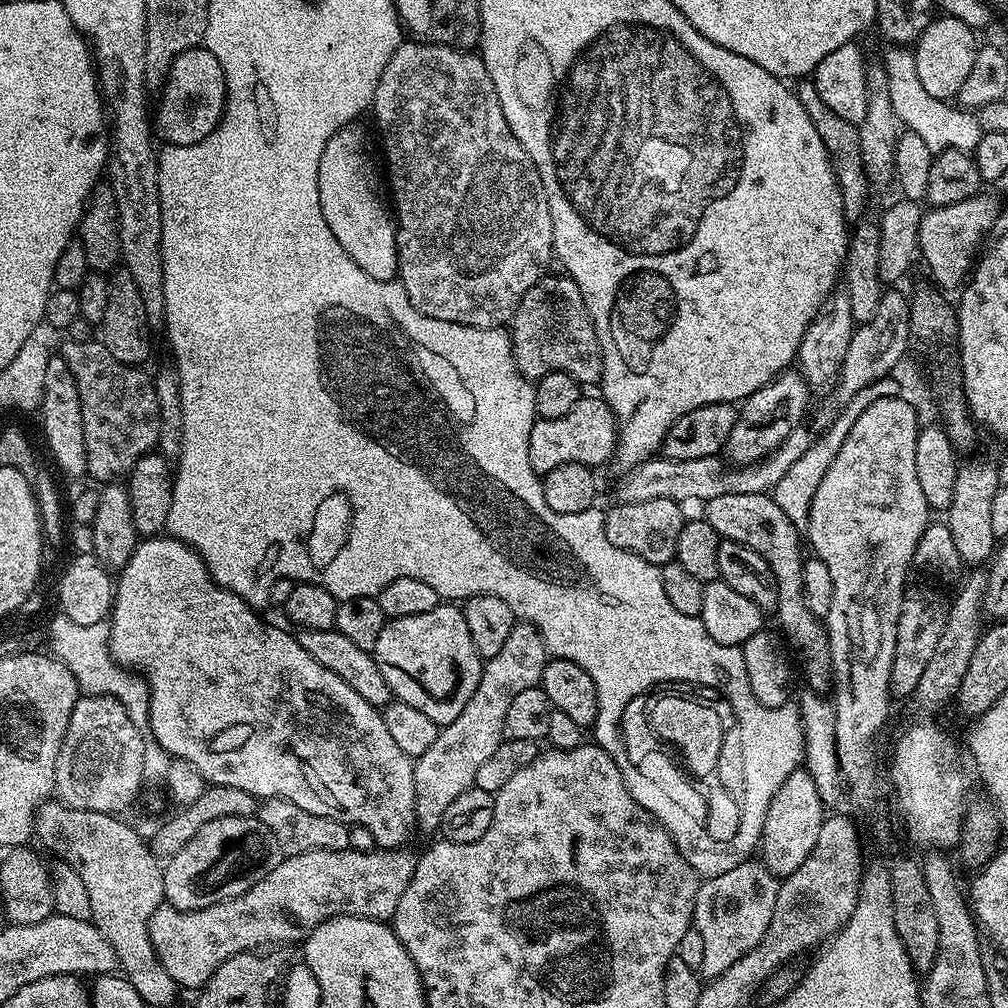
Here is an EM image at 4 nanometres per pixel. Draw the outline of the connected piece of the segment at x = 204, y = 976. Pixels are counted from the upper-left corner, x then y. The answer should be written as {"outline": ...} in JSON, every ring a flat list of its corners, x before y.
{"outline":[[349,846,342,850,310,850,302,854,284,856,262,882,254,882,250,890,230,898,226,902,218,902,214,906,206,906,202,910,179,912,171,904,160,905,148,923,150,942,170,978,181,989,196,988,200,990,208,983,208,979,230,958,239,952,264,950,267,944,292,944,303,941,308,933,313,932,322,922,335,916,357,916,371,920,391,921,398,910,398,901,406,894,406,886,410,886,410,878,416,869,417,857,404,852,403,847,385,848,371,852,358,852]]}

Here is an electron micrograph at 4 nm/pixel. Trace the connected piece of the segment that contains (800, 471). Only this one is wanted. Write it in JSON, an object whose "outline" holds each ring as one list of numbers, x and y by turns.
{"outline":[[891,377,872,383,864,390,860,390,843,408,841,412,829,426,828,430,820,437,818,436,808,450,788,468,788,472,784,474,782,479,777,482,771,490,770,495,775,504,797,528,805,527,808,523,809,506,812,505,814,494,822,477,830,468,830,464,837,457,838,450,841,449,842,442,846,440,846,434,850,432,852,426,858,420,858,415,876,402,880,398,892,397,899,395,899,384]]}

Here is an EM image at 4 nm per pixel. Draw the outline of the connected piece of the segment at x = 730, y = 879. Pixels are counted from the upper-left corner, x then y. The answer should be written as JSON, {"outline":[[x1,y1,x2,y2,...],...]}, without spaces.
{"outline":[[758,860,744,861,726,874,701,883,695,898,693,927,705,943,705,957,698,969,703,979,720,976,761,941,773,920,778,888,779,879]]}

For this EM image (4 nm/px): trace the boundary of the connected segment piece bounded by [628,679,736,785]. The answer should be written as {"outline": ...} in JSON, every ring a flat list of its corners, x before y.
{"outline":[[658,680,654,686,642,688,640,694,630,701,628,718,641,724,676,724,676,745,678,754,676,754,676,772,684,768,702,768,710,776,714,785,714,770,716,770,716,756,722,752,722,742,726,735,728,723,725,716,732,716,736,708,733,702,724,698,722,688,708,686,708,682,690,682,690,680,674,680,674,682,662,682]]}

